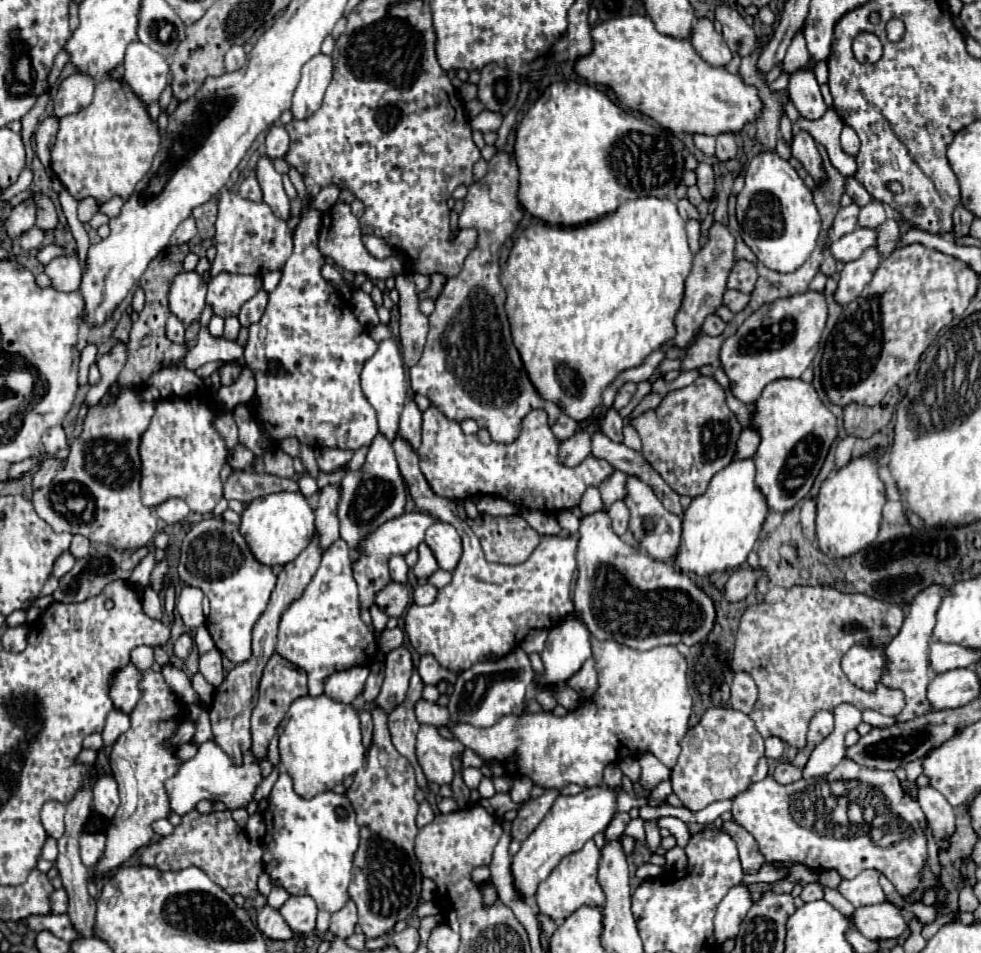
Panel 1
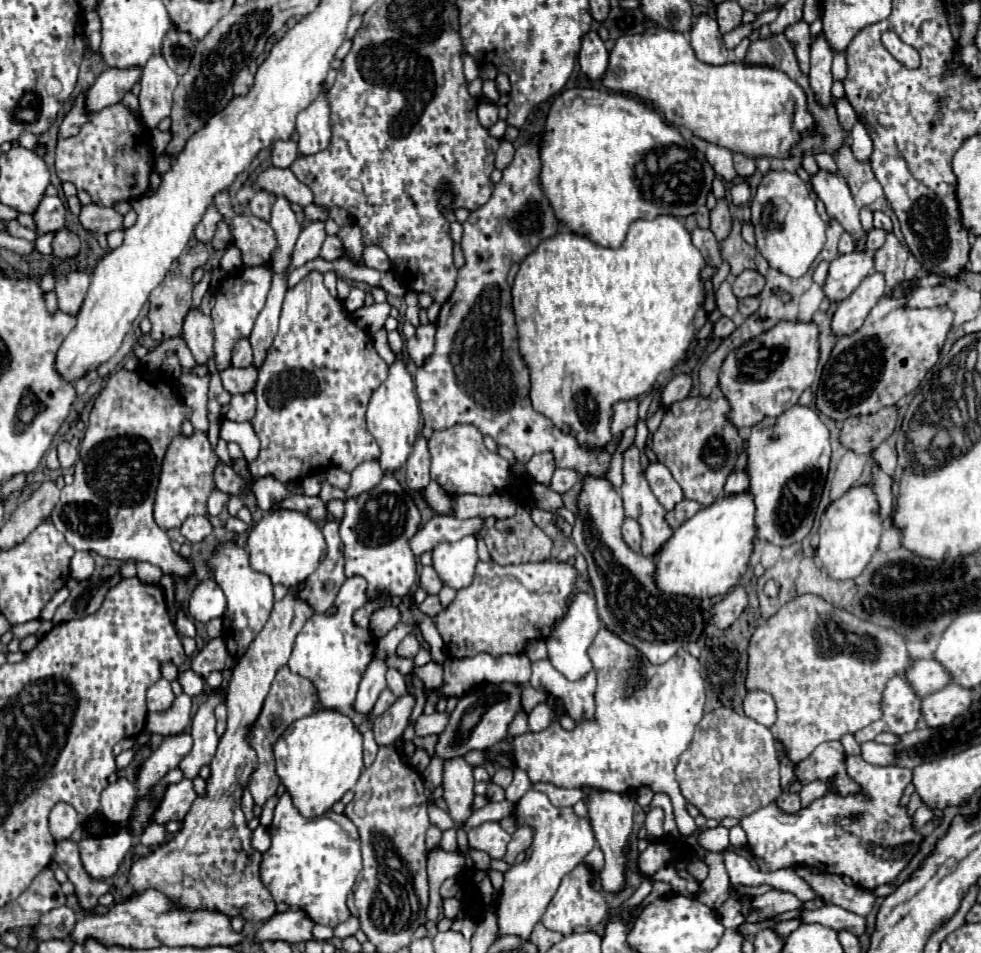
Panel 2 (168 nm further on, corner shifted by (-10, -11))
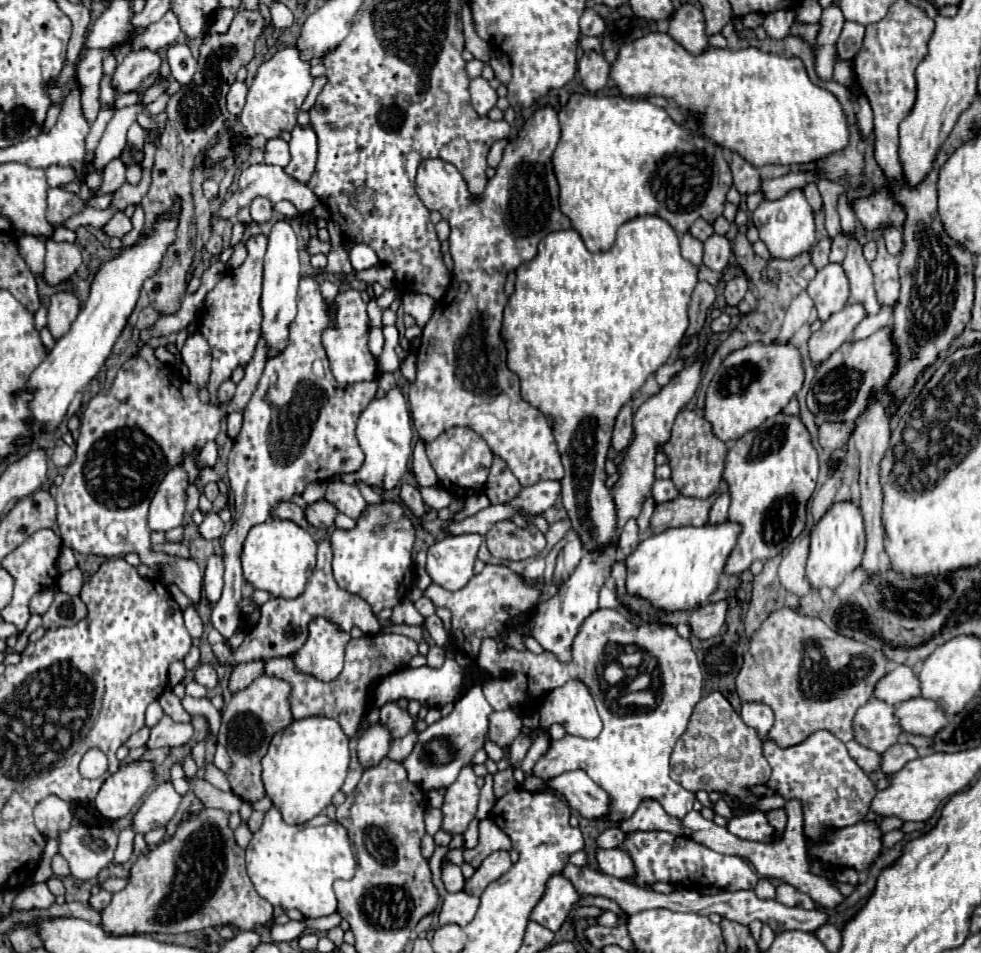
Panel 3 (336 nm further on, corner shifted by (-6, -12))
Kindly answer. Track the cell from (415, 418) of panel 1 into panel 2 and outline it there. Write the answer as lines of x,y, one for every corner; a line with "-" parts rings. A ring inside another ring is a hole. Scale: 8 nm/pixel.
424,437
416,441
414,451
406,461
406,483
412,491
418,493
422,493
430,483
430,453

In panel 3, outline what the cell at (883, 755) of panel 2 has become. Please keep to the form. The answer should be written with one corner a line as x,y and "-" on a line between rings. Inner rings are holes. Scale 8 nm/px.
896,742
892,748
888,748
884,754
882,754
882,762
880,762
880,770
886,772
886,774
896,774
898,770
902,770
910,760
914,760
918,754
916,754
916,748
910,746
910,744
902,744
902,742

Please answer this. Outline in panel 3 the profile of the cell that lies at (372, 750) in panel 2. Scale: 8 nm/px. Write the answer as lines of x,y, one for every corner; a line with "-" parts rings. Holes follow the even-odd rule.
352,750
352,762
350,762
348,776
346,776
346,782
344,782
344,786
342,786
342,792
344,792
344,794
350,794
350,792
356,788
356,784
360,782
360,778
362,778
362,766
360,766
360,762
358,762
356,752

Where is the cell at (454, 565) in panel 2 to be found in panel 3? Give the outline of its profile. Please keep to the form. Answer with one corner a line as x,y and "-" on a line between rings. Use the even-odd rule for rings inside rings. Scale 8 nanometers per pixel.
446,536
428,548
426,570
446,590
464,588
474,576
474,560
482,536

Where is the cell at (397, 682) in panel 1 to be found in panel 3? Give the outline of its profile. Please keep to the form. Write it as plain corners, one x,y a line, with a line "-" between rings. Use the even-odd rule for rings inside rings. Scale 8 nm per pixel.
372,724
368,730
364,730
356,744
356,754
362,768
378,764
388,754
390,742
392,742
392,732
386,724

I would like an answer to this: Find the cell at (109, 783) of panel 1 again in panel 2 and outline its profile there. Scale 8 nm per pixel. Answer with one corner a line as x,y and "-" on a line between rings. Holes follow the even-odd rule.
120,777
102,791
100,811
112,823
126,823
134,807
134,801
136,801
134,783
128,781
126,777

